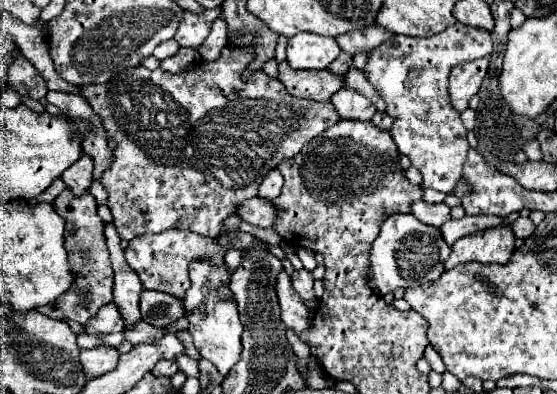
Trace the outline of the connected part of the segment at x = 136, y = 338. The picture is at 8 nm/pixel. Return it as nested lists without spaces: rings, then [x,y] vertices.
[[[140,321],[140,323],[136,323],[136,327],[132,327],[132,331],[124,331],[124,335],[132,345],[154,343],[154,341],[160,341],[166,335],[166,329],[156,329],[152,325]]]

